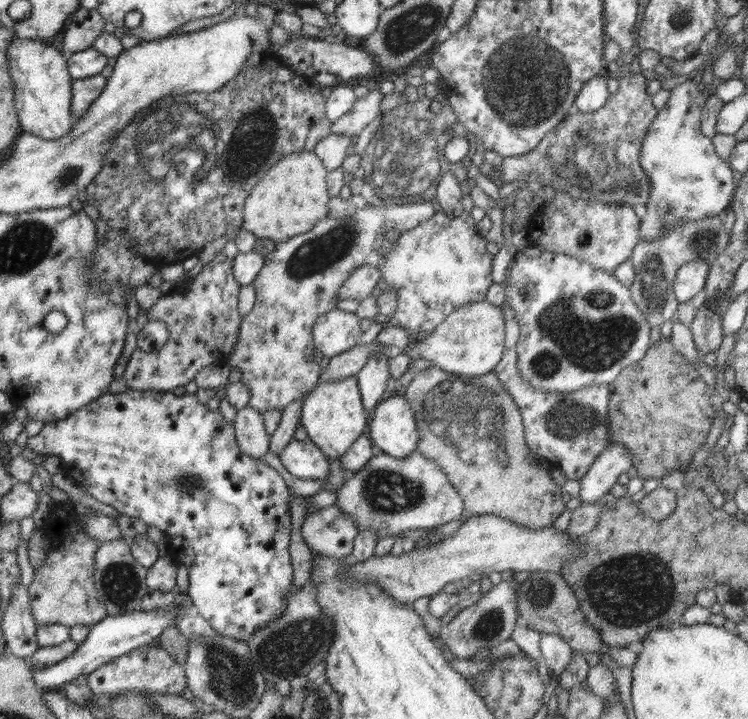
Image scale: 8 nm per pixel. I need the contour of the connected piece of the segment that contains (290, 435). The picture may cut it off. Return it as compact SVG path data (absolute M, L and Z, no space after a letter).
M303 398L296 399L281 410L279 425L270 437L270 452L280 456L286 445L295 439L294 433L301 420L302 405Z

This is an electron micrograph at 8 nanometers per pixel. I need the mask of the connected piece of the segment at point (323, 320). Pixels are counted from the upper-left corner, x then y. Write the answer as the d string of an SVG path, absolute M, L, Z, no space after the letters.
M336 308L319 316L312 329L312 340L316 350L332 358L356 346L362 334L359 318Z

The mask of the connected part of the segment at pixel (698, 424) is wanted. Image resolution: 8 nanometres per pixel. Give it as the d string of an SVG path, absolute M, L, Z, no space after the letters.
M661 337L647 348L642 360L623 368L607 387L610 391L610 443L622 444L628 450L638 477L644 480L656 479L658 482L670 475L672 470L678 471L678 466L688 467L693 460L692 444L700 444L698 450L701 450L710 434L714 417L722 410L722 404L729 400L731 394L730 390L722 386L708 385L694 365L683 354L676 352L669 338Z

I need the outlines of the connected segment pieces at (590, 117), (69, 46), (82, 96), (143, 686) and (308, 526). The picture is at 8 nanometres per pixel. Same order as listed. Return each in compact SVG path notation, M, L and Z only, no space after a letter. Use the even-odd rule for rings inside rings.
M635 74L628 78L628 82L620 82L618 91L610 93L608 102L600 110L594 113L572 110L559 126L546 133L534 150L520 156L504 157L497 168L504 183L516 180L521 173L533 171L526 176L528 185L525 189L534 191L550 184L555 192L568 193L575 199L628 205L630 208L646 206L650 185L639 163L640 151L648 127L658 115L646 87L645 74ZM550 146L562 146L564 156L548 157L546 151Z
M80 8L74 13L72 22L68 24L68 28L64 32L62 46L70 52L80 52L80 50L92 47L96 38L105 32L105 22L102 19L96 9Z
M100 73L83 79L72 79L72 104L70 104L70 113L76 118L83 117L92 106L92 102L104 92L107 78Z
M153 644L135 648L128 654L124 654L124 656L109 660L87 675L87 683L90 690L96 695L117 694L126 690L134 690L135 692L145 690L146 692L157 692L158 694L189 694L185 668L181 664L175 663L173 658L161 646L154 646Z
M333 505L306 514L301 533L312 550L327 557L351 559L353 540L359 530L354 518Z

